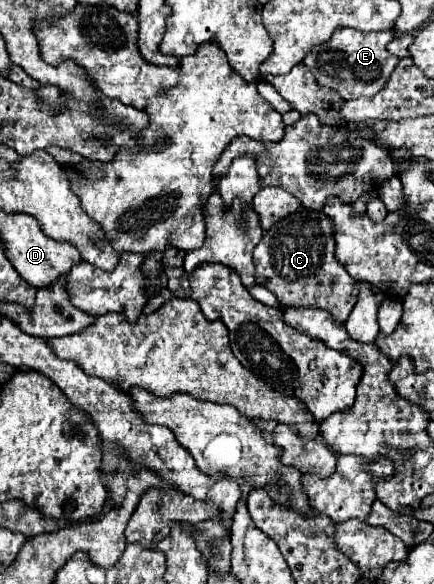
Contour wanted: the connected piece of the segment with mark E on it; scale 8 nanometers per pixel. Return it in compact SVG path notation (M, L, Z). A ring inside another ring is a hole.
M337 29L335 35L319 45L313 47L311 53L303 59L303 63L311 69L315 79L335 89L343 99L357 99L357 97L373 97L391 77L393 69L399 63L399 57L387 51L387 45L393 39L393 31L379 31L379 33L359 33L357 29Z

